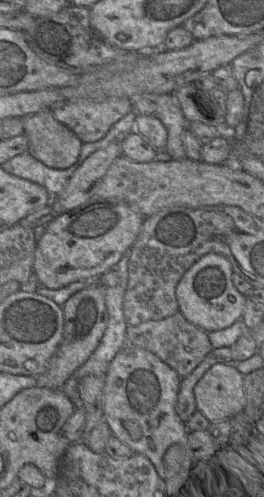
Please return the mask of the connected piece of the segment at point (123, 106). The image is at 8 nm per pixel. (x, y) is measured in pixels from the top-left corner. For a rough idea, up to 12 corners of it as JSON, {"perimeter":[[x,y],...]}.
{"perimeter":[[128,98],[77,99],[55,118],[83,142],[103,138],[134,110]]}

